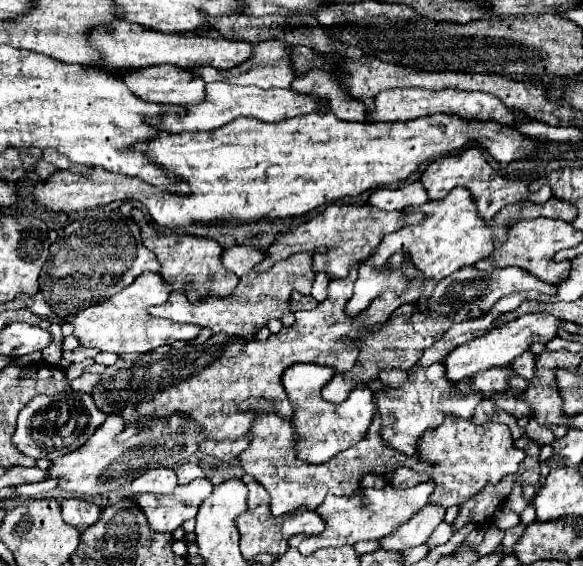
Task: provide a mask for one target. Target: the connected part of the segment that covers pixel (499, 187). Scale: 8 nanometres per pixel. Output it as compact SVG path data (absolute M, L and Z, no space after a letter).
M467 148L461 154L455 156L441 156L441 158L433 158L431 164L423 170L421 174L421 184L423 188L429 192L429 200L443 200L455 186L461 186L465 190L471 192L471 196L475 198L477 204L477 212L483 220L491 220L501 208L509 206L509 204L519 204L525 200L531 200L535 204L539 202L547 202L551 198L551 188L541 188L539 192L527 192L527 186L519 180L507 180L499 174L493 172L493 168L489 166L489 162L483 158L479 148Z

